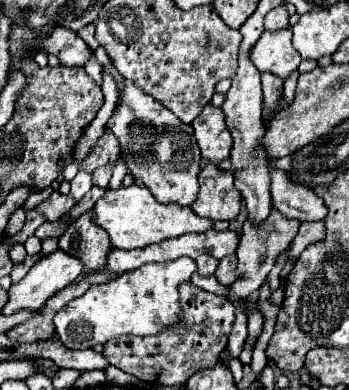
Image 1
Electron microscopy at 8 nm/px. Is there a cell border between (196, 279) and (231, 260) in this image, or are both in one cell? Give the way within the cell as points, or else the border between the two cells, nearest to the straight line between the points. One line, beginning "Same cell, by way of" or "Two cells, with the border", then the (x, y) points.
Two cells, with the border (215, 275), (215, 278), (217, 278), (217, 280), (219, 280), (219, 282), (223, 284), (223, 286), (228, 287)

